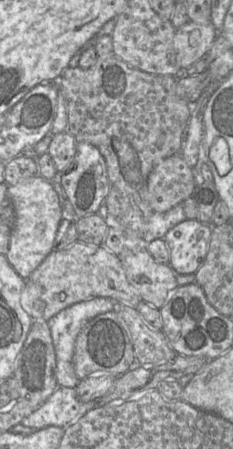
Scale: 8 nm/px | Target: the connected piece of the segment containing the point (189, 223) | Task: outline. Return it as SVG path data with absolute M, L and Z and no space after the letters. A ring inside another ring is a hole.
M184 220L171 228L164 240L169 249L169 265L178 275L195 274L204 263L212 226L199 220ZM179 232L180 236L175 233Z

